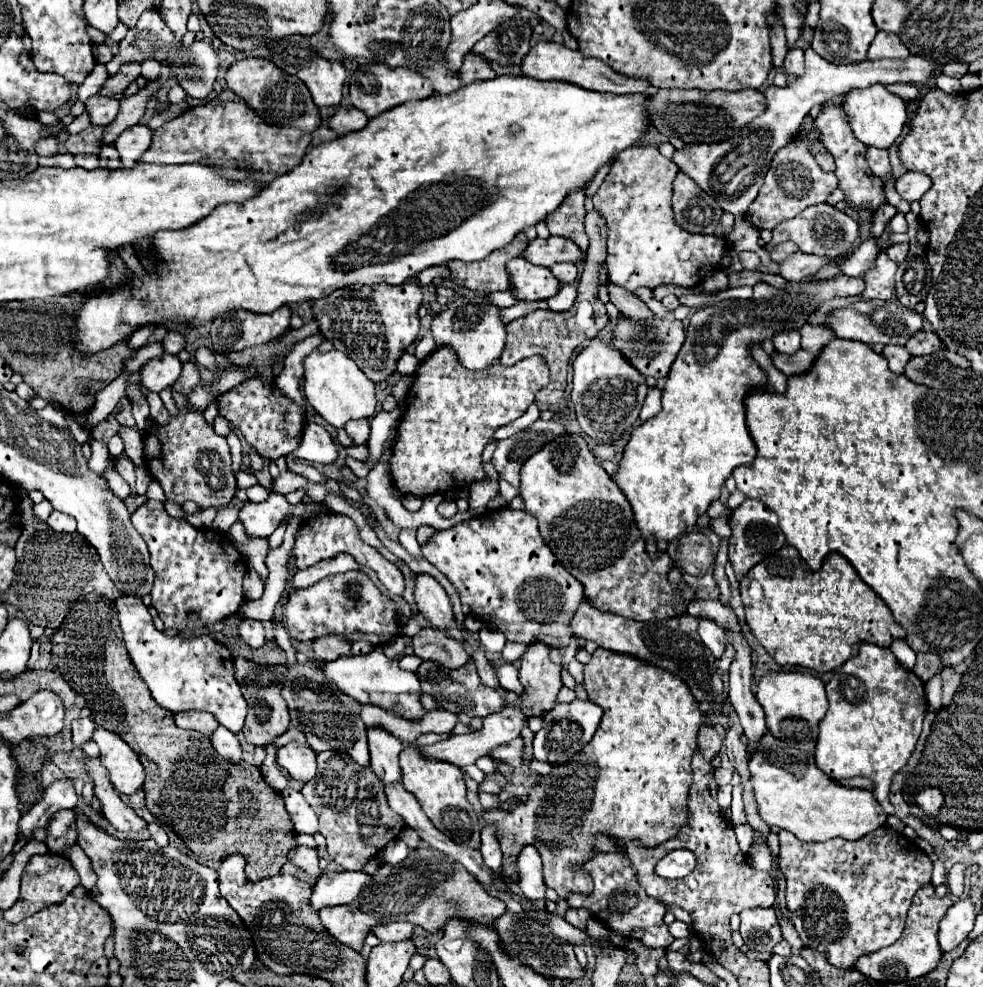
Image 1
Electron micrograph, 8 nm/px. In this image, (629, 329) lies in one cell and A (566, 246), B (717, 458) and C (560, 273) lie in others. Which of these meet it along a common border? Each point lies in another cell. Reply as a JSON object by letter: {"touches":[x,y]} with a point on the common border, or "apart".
{"A":"apart","B":{"touches":[677,355]},"C":"apart"}

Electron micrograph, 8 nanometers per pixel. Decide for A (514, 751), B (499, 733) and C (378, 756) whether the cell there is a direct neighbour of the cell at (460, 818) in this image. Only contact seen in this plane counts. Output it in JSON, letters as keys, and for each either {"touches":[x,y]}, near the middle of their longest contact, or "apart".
{"A":"apart","B":{"touches":[437,759]},"C":{"touches":[399,763]}}

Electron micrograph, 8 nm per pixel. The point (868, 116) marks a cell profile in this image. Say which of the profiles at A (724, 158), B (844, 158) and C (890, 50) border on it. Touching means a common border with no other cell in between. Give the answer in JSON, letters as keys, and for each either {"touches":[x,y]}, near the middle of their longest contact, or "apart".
{"A":{"touches":[866,87]},"B":{"touches":[851,128]},"C":"apart"}

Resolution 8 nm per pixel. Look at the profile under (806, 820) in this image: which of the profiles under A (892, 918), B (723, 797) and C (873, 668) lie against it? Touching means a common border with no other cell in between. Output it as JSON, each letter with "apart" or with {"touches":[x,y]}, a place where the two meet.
{"A":{"touches":[829,839]},"B":"apart","C":{"touches":[821,769]}}

